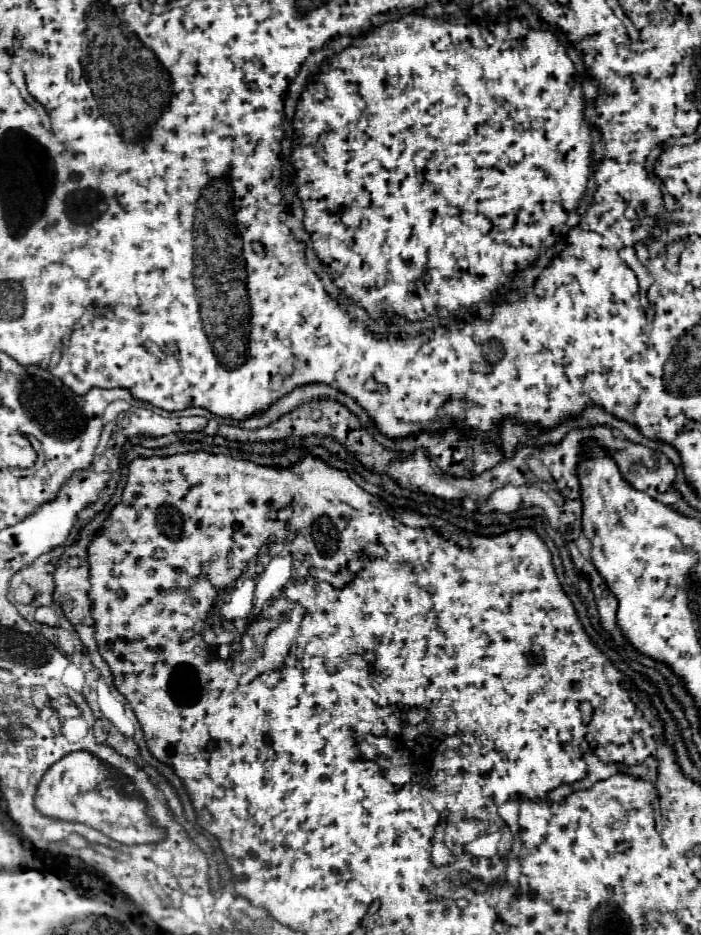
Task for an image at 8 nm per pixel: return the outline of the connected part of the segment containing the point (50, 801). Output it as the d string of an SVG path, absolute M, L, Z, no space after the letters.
M87 752L67 754L47 770L35 792L35 808L47 818L87 824L123 844L149 844L165 838L163 830L151 826L145 802L135 796L125 796L117 772Z

